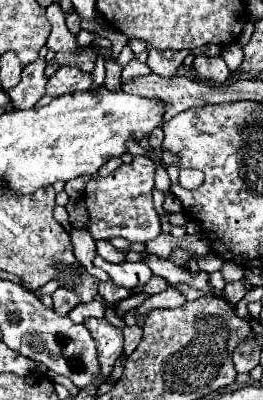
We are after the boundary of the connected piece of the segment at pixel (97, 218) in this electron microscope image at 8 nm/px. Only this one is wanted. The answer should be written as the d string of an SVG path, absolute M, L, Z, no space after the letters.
M135 156L131 164L121 164L115 172L109 176L95 176L87 182L83 192L83 202L89 214L89 234L93 240L111 240L115 236L121 236L129 242L149 242L155 240L161 234L161 220L159 214L153 208L153 174L155 174L155 162L149 156Z

